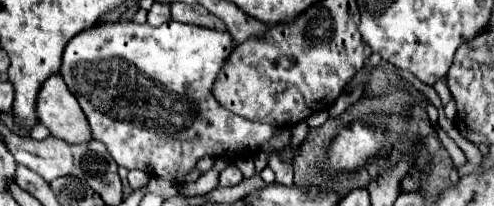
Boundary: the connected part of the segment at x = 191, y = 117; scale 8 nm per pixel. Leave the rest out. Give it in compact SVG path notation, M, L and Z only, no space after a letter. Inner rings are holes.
M175 20L157 28L135 22L105 22L79 32L69 40L63 52L61 76L91 122L93 138L107 146L119 166L125 166L127 170L139 168L173 184L181 184L183 176L195 168L199 158L253 156L279 132L277 128L271 132L271 126L249 122L225 110L215 96L211 96L213 82L231 50L233 38L227 30L211 30Z

